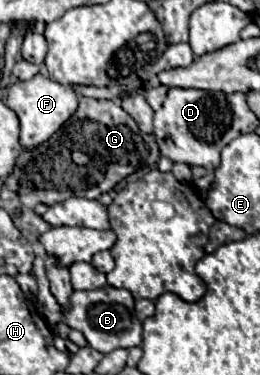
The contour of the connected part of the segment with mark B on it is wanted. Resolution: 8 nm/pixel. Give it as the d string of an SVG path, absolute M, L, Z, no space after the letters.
M105 285L91 291L73 291L69 297L71 309L61 311L63 321L85 335L89 345L101 353L111 353L113 349L129 349L141 345L141 323L133 311L133 295L127 289L115 289Z

